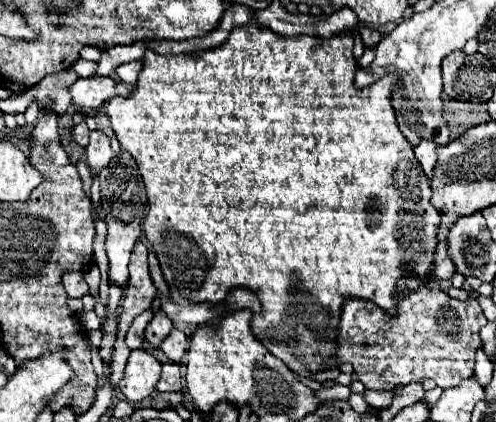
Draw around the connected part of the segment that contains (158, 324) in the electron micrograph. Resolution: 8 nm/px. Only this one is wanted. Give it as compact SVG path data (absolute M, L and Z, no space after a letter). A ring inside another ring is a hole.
M159 300L153 302L153 308L155 308L155 316L151 320L151 324L147 326L147 332L145 332L145 340L151 344L151 346L159 346L163 342L163 338L167 338L167 334L171 332L171 320L159 312Z

